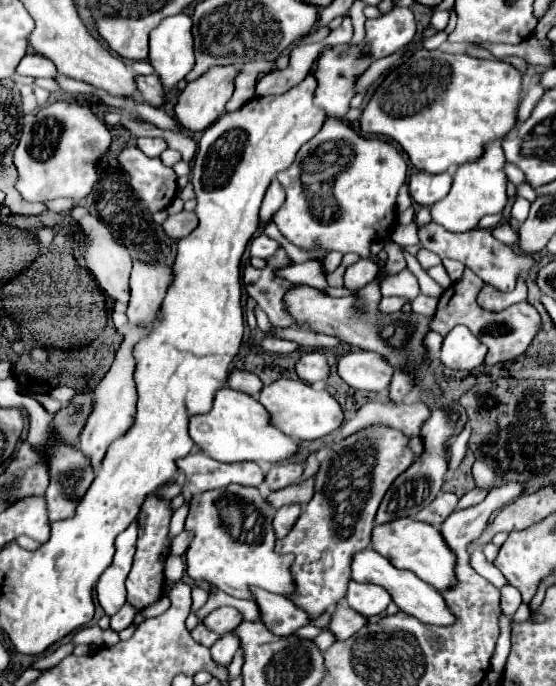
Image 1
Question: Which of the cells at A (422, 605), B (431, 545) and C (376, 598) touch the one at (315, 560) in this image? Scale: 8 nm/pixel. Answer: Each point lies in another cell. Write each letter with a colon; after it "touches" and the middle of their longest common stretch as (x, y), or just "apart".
A: touches (352, 560)
B: touches (370, 536)
C: touches (346, 590)

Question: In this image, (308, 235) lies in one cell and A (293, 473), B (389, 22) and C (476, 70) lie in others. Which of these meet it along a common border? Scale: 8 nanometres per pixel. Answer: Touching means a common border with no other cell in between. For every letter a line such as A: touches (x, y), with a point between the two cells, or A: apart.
A: apart
B: touches (335, 117)
C: touches (384, 138)

